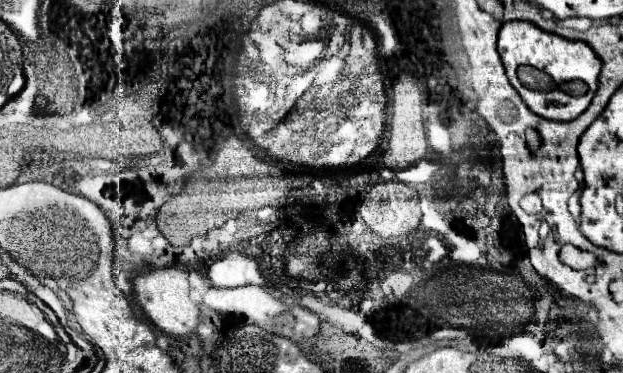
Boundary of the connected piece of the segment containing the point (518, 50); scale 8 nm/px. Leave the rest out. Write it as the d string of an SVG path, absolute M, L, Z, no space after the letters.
M514 20L502 24L498 34L498 52L510 84L538 116L568 122L578 118L592 102L602 62L588 44L544 32L532 22Z

